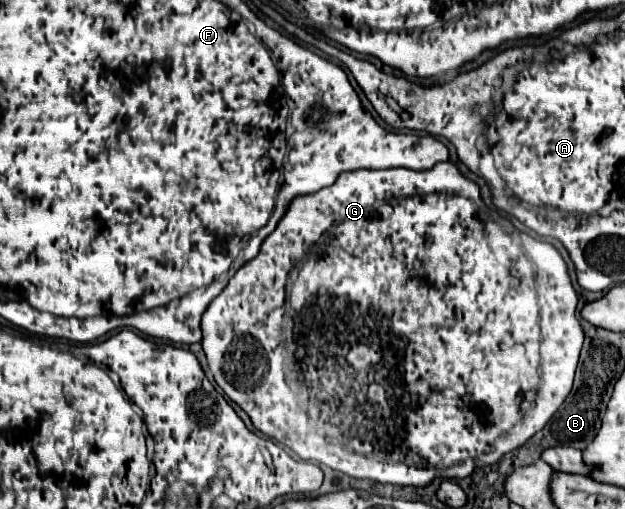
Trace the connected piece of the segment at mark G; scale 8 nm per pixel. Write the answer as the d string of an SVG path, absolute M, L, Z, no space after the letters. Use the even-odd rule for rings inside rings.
M441 162L425 172L409 172L409 168L389 168L389 170L361 168L357 172L341 172L341 176L329 188L321 188L321 192L313 192L309 196L295 196L289 202L289 208L285 216L279 220L277 228L265 238L261 252L253 260L249 260L249 264L243 264L229 280L229 284L223 288L221 296L217 296L213 304L209 304L201 320L201 330L203 330L201 346L207 356L209 370L215 382L221 386L221 390L251 418L253 426L261 434L285 444L301 460L325 464L351 478L359 478L359 480L367 478L373 482L395 484L395 486L423 488L429 486L435 478L447 478L447 480L465 478L477 466L497 464L507 452L523 444L523 440L517 436L519 430L527 430L525 432L525 440L527 440L531 430L535 434L549 422L549 418L565 402L573 386L573 376L577 370L579 352L585 338L581 322L575 314L579 296L571 284L565 260L549 242L531 236L523 236L523 240L525 240L523 242L525 250L521 248L521 232L517 228L509 230L505 224L493 218L491 210L481 200L477 182L463 176L453 162ZM297 260L299 260L299 274L291 286L289 304L285 304L285 324L281 328L283 302L287 292L285 290L287 274L291 268L297 266ZM285 376L289 376L289 382L295 382L295 386L303 386L301 392L307 392L307 400L289 386Z

